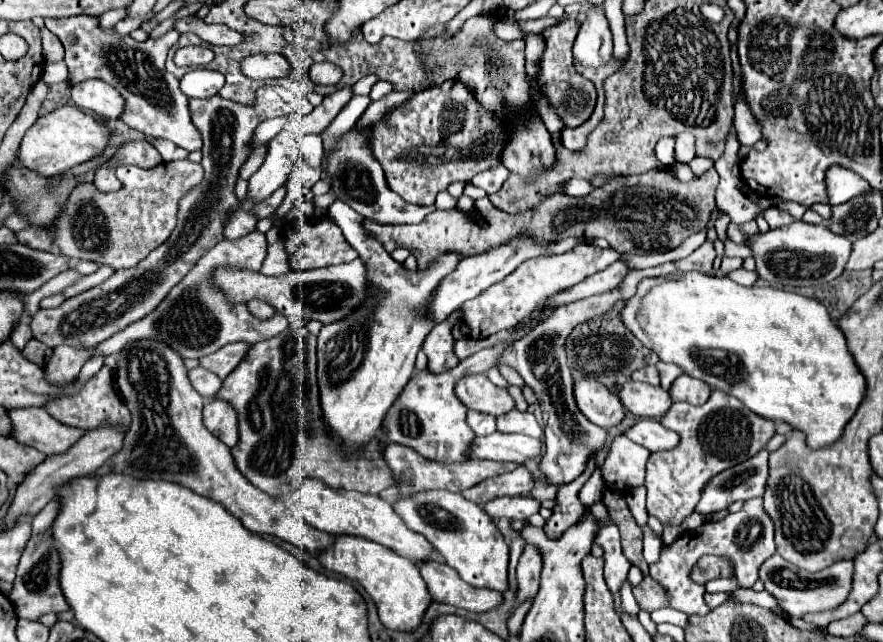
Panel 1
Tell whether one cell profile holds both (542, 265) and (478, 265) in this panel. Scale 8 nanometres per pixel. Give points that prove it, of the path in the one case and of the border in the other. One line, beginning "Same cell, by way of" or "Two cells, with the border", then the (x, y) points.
Two cells, with the border (465, 303), (476, 298), (489, 286), (501, 282), (503, 278), (506, 278), (513, 270), (516, 270), (525, 260), (537, 256), (566, 254), (577, 246)

